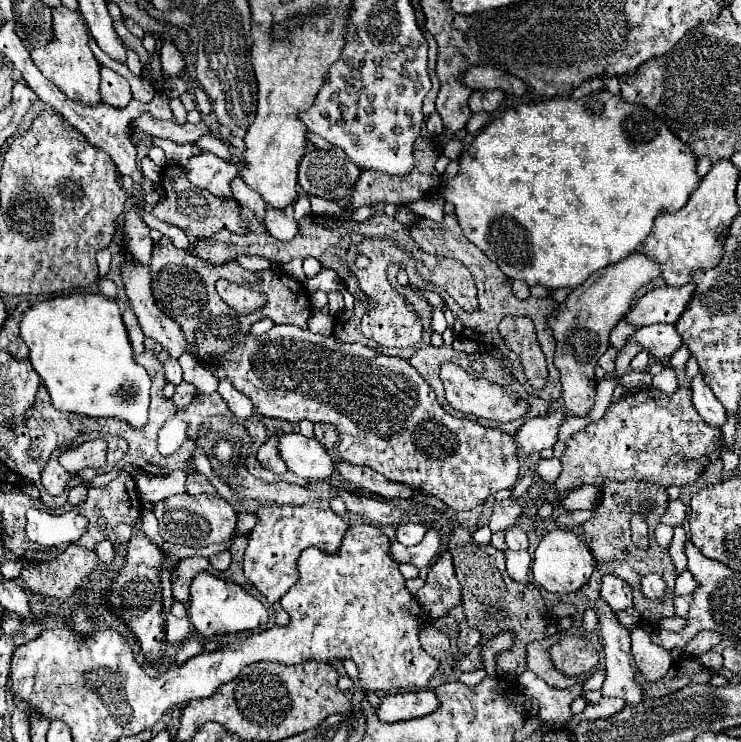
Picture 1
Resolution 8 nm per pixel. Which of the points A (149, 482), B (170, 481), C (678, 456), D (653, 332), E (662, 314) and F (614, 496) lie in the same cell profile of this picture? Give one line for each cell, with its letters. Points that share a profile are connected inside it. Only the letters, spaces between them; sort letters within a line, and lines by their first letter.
A B
C
D
E
F

